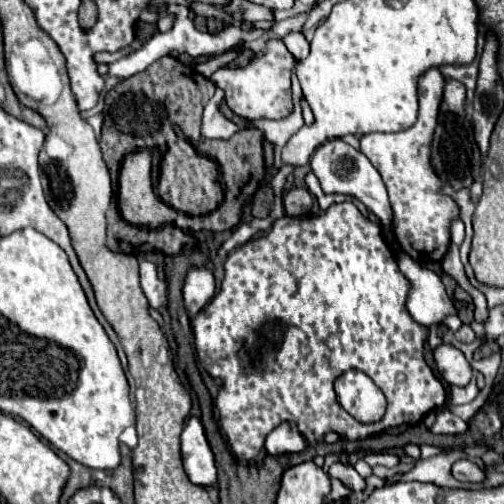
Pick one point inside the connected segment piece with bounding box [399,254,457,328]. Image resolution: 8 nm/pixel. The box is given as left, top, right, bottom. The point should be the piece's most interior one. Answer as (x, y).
(428, 303)

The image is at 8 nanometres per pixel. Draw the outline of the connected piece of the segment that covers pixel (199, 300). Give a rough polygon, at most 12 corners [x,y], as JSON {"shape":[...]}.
{"shape":[[209,266],[185,274],[183,300],[193,318],[215,294]]}

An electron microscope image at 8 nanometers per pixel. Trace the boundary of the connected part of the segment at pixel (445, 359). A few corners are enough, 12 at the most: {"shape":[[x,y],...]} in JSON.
{"shape":[[449,344],[435,348],[435,364],[449,386],[469,384],[471,366]]}

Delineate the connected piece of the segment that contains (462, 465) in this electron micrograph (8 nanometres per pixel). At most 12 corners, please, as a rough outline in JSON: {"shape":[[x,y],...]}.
{"shape":[[469,458],[453,464],[461,482],[483,482],[483,470]]}

